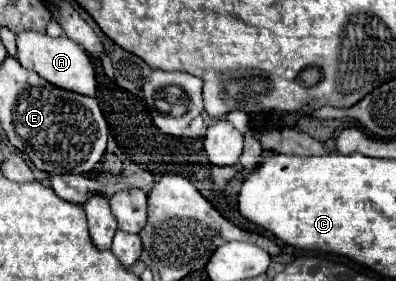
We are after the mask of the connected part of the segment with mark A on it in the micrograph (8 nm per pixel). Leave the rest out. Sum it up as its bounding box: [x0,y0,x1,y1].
[16,29,96,95]

